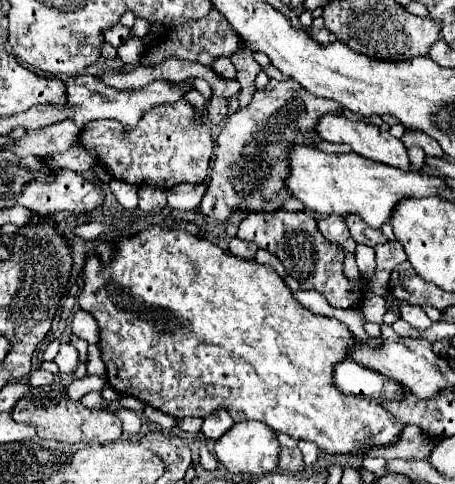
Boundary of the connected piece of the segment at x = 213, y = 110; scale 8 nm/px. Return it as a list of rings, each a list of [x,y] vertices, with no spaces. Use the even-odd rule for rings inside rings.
[[[212,96],[206,110],[208,110],[210,118],[212,118],[212,124],[220,124],[228,114],[228,100],[222,98],[222,96]]]

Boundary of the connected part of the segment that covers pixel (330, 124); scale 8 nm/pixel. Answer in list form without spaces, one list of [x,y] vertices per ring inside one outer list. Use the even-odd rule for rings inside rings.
[[[320,116],[320,122],[316,124],[316,132],[320,134],[320,138],[328,140],[328,142],[344,142],[350,144],[352,150],[364,158],[388,164],[388,166],[396,166],[400,170],[408,170],[410,168],[410,160],[406,154],[406,148],[402,144],[402,140],[394,138],[390,132],[382,132],[380,126],[376,124],[366,124],[366,122],[354,122],[346,116]]]

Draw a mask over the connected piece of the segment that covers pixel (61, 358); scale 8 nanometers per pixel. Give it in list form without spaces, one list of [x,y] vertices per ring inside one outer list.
[[[62,343],[54,361],[61,373],[72,374],[78,366],[78,350],[70,343]]]

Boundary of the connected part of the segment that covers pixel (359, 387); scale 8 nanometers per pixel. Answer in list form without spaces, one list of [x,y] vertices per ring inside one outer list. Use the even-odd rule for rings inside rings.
[[[352,358],[336,364],[334,382],[344,394],[356,394],[370,400],[404,398],[400,384],[396,384],[394,380],[388,380],[388,376],[380,376],[380,372],[372,372],[370,368],[356,364]]]

